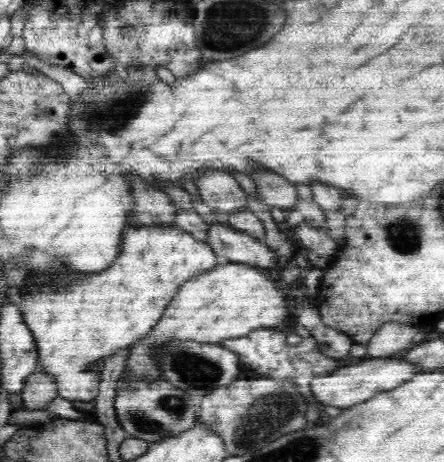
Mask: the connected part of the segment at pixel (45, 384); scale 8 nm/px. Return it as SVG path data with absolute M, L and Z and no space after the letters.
M35 372L25 379L25 389L20 396L27 411L43 410L58 396L58 387L50 375Z

